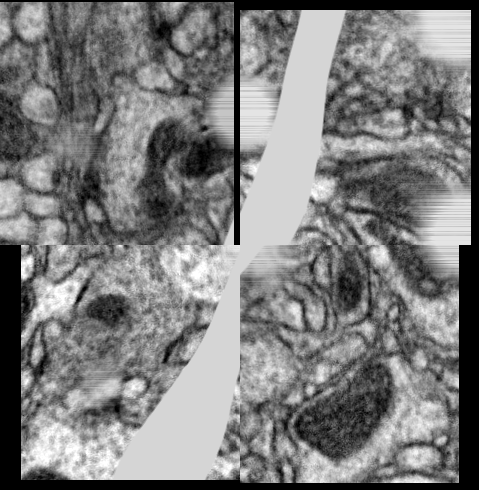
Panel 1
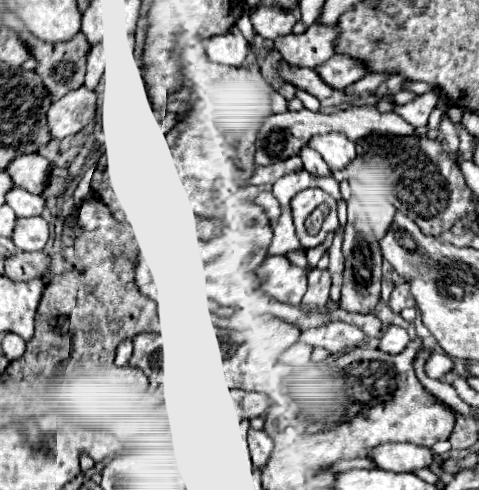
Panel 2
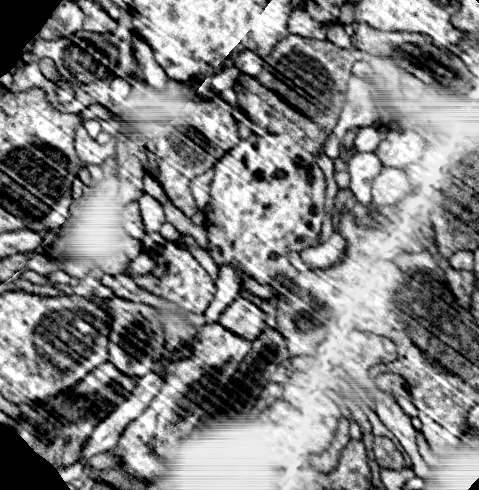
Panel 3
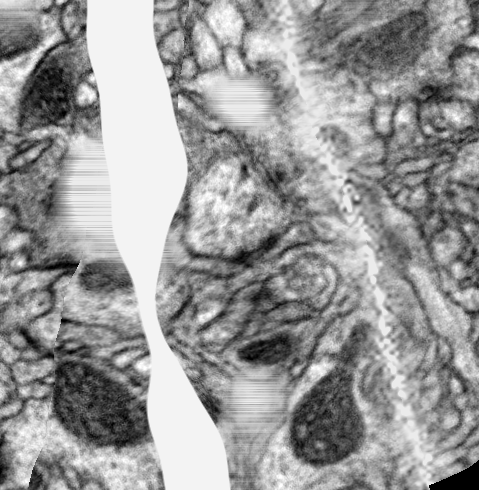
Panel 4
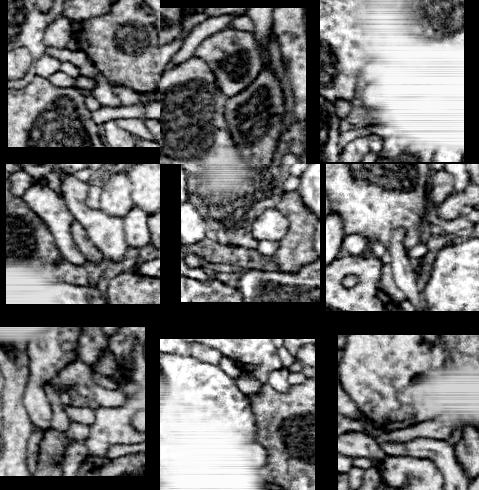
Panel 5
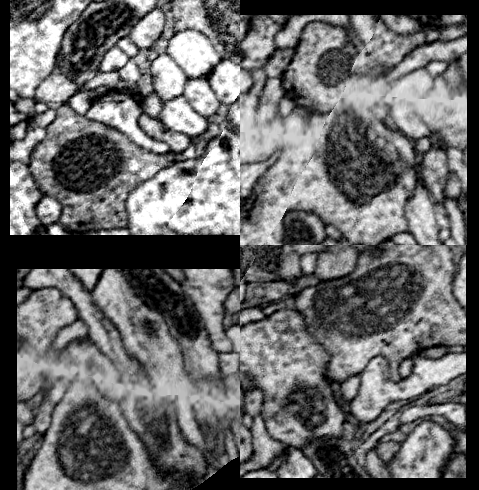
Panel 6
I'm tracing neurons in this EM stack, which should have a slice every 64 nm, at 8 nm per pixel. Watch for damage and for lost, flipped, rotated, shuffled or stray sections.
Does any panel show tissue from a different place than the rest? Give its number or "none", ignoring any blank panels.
none

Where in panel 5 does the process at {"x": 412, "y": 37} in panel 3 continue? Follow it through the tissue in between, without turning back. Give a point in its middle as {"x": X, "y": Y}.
{"x": 309, "y": 355}

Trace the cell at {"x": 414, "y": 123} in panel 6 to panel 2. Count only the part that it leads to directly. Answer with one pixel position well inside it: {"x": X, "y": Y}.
{"x": 298, "y": 356}

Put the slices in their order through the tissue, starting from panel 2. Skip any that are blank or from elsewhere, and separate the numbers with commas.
2, 1, 4, 5, 6, 3

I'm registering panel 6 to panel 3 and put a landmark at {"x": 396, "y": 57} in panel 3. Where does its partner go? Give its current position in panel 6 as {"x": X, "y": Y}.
{"x": 81, "y": 66}

